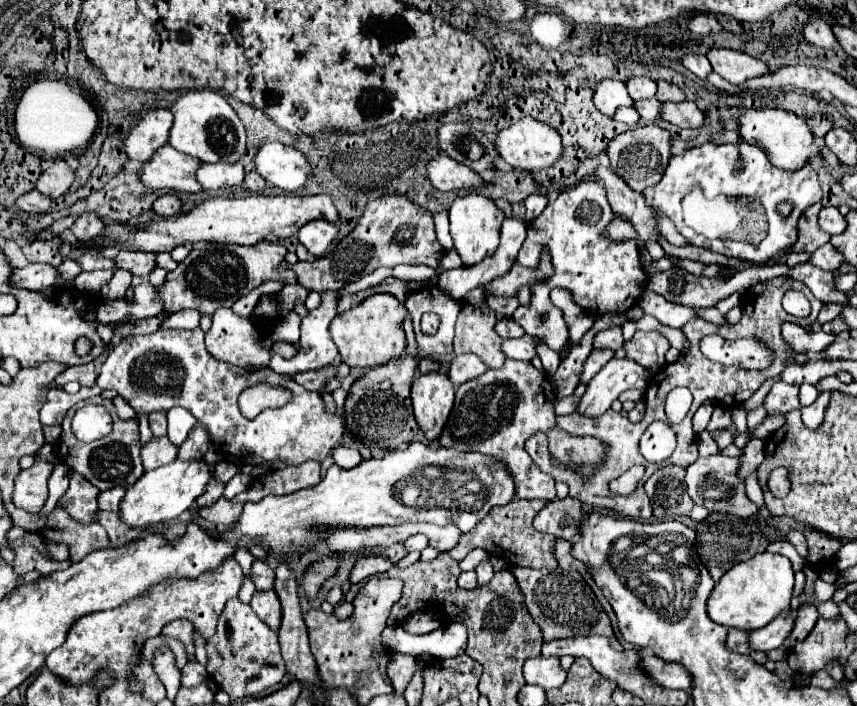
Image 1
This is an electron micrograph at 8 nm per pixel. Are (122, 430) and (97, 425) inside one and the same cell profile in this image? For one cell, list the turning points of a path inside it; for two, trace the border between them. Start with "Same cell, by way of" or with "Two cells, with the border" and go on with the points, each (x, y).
Two cells, with the border (90, 444), (95, 444), (98, 440), (104, 439), (107, 435), (110, 435), (112, 433), (113, 420), (111, 414), (109, 413), (109, 410), (105, 407)

